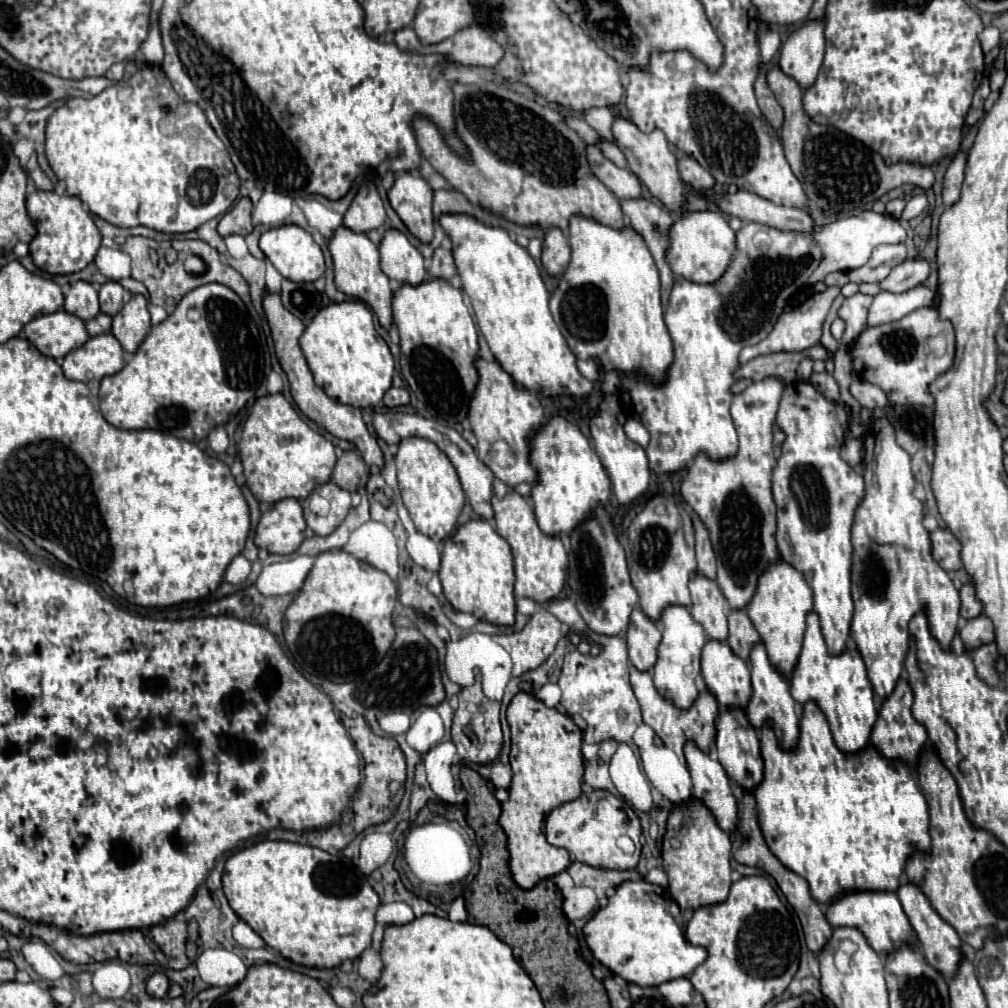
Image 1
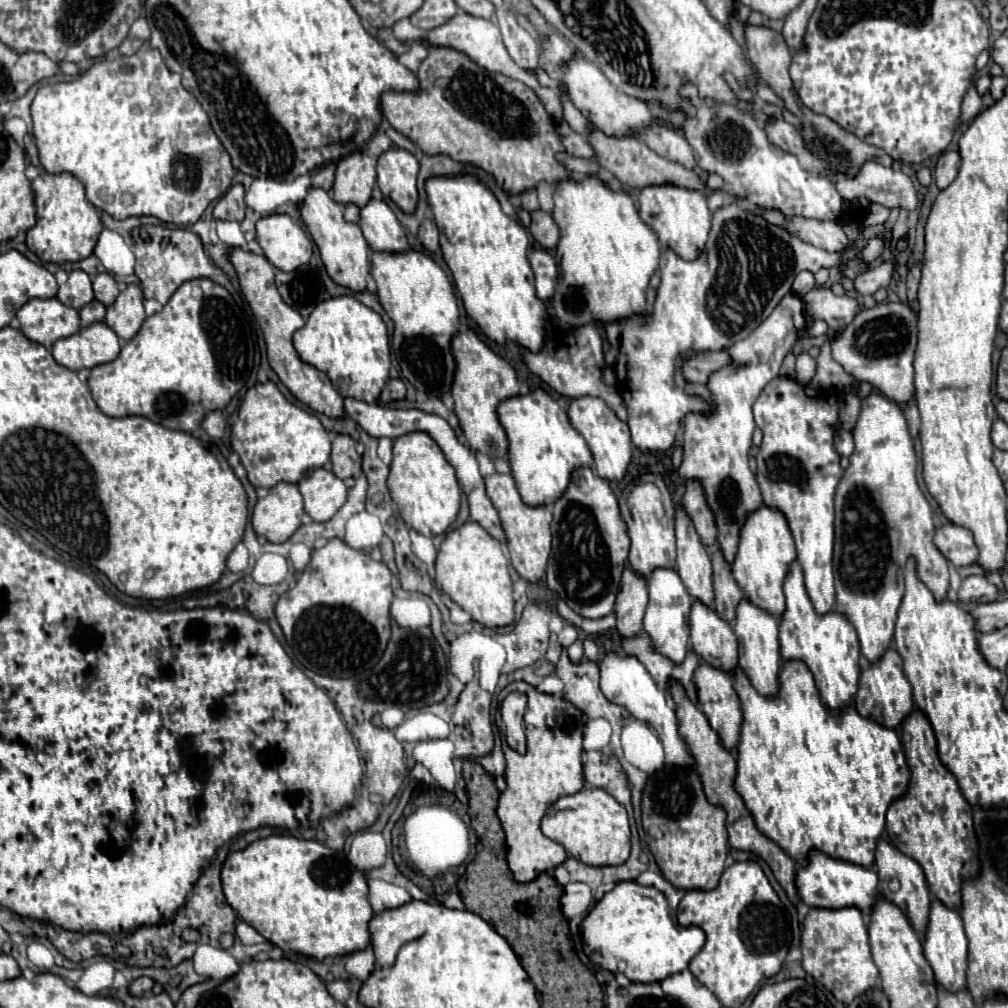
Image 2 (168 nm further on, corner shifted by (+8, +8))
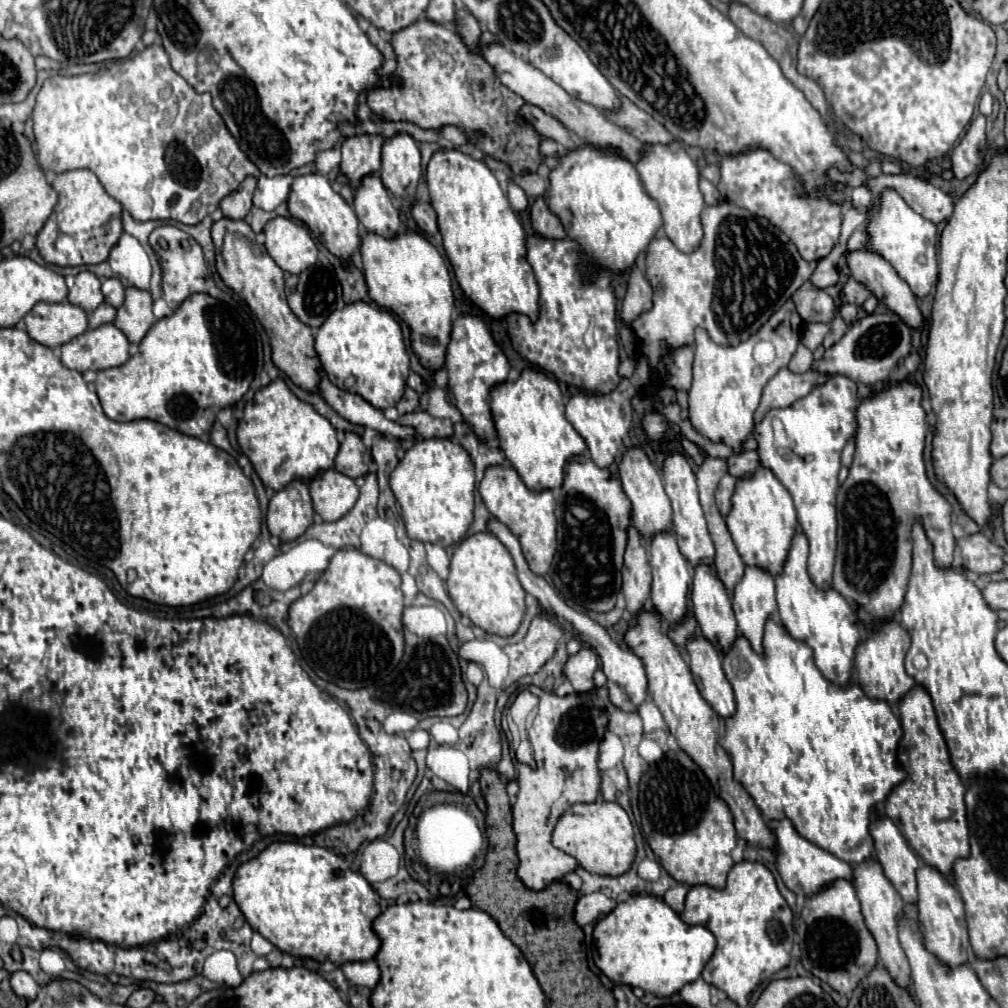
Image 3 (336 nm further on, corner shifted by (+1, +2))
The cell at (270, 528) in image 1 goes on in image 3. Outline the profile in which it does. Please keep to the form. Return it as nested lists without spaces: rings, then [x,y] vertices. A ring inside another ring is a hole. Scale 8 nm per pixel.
[[[292,481],[270,499],[266,525],[270,535],[280,541],[294,541],[308,529],[312,517],[314,511],[308,485],[302,481]]]

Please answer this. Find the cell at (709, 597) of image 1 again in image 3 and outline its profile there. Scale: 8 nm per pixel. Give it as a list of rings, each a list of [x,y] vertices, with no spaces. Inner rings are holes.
[[[672,455],[664,463],[664,487],[666,495],[672,501],[674,509],[674,535],[680,547],[680,553],[688,559],[692,567],[698,567],[700,563],[714,563],[714,545],[706,529],[706,519],[702,513],[702,507],[698,503],[698,487],[696,487],[696,475],[684,455]]]

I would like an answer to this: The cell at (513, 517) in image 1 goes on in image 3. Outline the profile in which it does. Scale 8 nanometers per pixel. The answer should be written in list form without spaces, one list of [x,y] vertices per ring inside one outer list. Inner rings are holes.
[[[496,465],[496,467],[486,469],[486,475],[480,483],[480,495],[482,495],[488,511],[518,537],[524,557],[526,557],[528,565],[532,567],[532,573],[546,575],[550,569],[550,563],[554,559],[554,553],[556,553],[556,517],[554,517],[556,499],[554,499],[554,493],[552,491],[534,493],[522,483],[522,479],[518,477],[518,473],[512,467]]]

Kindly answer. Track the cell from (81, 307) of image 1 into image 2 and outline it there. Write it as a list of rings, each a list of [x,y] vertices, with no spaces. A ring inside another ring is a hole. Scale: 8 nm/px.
[[[81,269],[71,271],[67,283],[59,287],[57,299],[63,305],[69,305],[73,309],[85,307],[89,301],[93,301],[93,289],[91,289],[89,275],[85,271],[81,271]]]

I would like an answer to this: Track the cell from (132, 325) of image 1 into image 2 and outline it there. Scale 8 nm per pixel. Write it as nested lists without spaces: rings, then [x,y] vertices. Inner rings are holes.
[[[131,283],[119,293],[115,303],[107,307],[105,323],[117,333],[119,339],[129,341],[137,335],[145,317],[147,315],[143,309],[143,291],[139,285]]]

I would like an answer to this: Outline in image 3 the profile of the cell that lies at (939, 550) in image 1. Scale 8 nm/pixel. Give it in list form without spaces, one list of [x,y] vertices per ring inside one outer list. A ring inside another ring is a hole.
[[[976,533],[966,539],[958,539],[956,545],[962,553],[962,565],[968,571],[986,575],[986,573],[1000,571],[1004,565],[1002,549],[994,541],[990,541],[988,535],[984,533]]]

